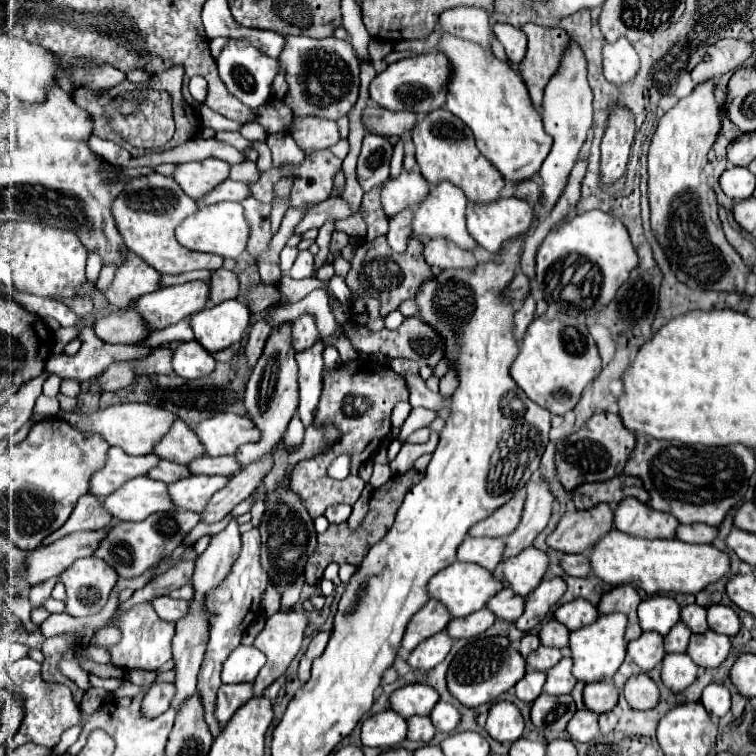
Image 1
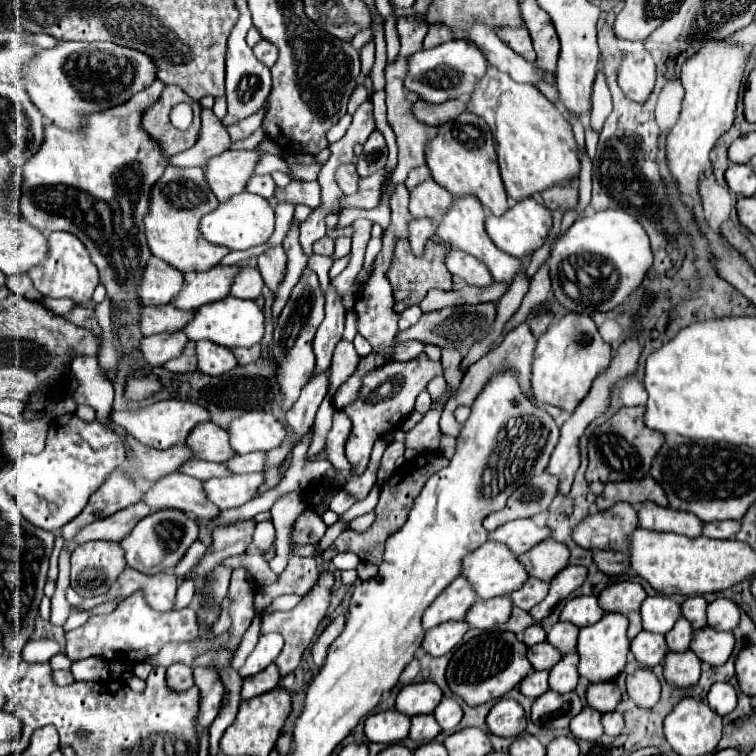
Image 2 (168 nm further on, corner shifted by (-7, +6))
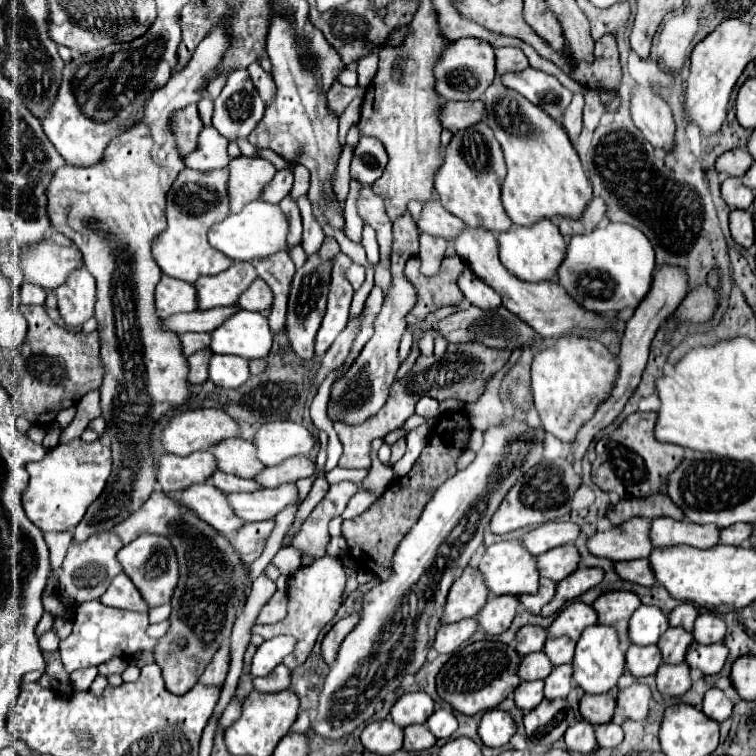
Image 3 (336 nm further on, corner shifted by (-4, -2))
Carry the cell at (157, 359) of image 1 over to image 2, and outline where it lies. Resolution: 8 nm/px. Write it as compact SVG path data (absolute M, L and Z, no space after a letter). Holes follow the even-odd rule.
M188 341L182 355L168 361L164 365L164 369L172 371L172 373L188 373L188 371L196 371L196 351L194 351L194 341Z

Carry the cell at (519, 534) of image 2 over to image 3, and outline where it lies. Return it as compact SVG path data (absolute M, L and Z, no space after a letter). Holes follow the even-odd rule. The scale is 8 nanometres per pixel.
M549 521L549 523L539 525L539 527L531 529L529 533L525 533L521 537L521 541L533 555L541 555L553 547L559 547L559 545L565 545L571 541L575 543L579 533L581 533L581 527L577 523Z

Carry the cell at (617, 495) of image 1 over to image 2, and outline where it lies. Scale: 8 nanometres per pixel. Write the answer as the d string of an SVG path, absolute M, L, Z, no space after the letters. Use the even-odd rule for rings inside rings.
M644 477L640 481L606 483L604 491L596 497L596 507L604 511L618 501L626 501L630 505L640 505L642 501L654 501L656 505L664 505L664 507L668 505L662 487L652 477Z

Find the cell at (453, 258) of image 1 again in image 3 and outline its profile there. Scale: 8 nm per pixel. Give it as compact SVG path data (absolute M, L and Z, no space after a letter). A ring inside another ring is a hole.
M469 267L459 277L459 289L463 291L465 299L479 309L501 307L501 297L497 295L497 291L493 291L487 283L483 283Z

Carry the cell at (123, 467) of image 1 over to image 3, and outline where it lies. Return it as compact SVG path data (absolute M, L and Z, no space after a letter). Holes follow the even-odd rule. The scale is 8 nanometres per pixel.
M197 451L187 457L163 455L159 461L157 481L163 491L183 491L193 483L205 483L217 471L217 461L209 451Z

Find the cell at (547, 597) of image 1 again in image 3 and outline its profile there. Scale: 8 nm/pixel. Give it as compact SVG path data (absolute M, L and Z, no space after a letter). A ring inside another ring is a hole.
M579 567L575 573L571 573L569 577L565 577L563 581L557 583L557 593L551 599L551 603L547 603L543 607L541 615L549 617L549 615L557 613L569 601L573 601L575 597L583 595L587 589L599 585L603 581L603 575L605 575L605 571L601 567Z

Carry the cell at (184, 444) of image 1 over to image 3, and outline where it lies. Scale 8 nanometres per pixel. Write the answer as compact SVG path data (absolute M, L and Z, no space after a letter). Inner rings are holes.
M227 439L211 449L213 455L217 455L217 467L225 473L233 473L245 479L253 479L257 471L263 471L265 465L257 459L255 447L247 439Z

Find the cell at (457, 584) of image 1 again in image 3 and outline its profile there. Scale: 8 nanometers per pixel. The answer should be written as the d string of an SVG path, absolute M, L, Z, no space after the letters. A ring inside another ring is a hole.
M519 539L499 541L487 547L479 571L495 595L523 595L537 593L539 589L537 557L529 555Z

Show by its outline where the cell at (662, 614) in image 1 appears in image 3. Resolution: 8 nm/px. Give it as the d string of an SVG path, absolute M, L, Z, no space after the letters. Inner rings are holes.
M641 605L629 621L629 641L633 645L653 645L669 627L667 617L653 605Z

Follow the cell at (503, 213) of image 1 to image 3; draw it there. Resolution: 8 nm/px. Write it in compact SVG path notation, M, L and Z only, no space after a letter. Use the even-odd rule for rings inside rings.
M543 219L531 227L511 227L511 231L505 231L499 235L499 253L501 263L521 281L551 281L557 275L557 267L561 267L561 259L565 259L567 243L565 237L559 233L559 227Z

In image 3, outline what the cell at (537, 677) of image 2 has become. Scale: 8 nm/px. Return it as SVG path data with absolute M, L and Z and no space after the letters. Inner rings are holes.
M533 681L533 683L521 683L515 691L515 705L527 713L533 707L537 707L543 701L543 681Z

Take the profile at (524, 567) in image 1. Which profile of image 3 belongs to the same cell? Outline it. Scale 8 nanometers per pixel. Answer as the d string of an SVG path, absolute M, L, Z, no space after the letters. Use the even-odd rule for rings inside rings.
M561 545L537 557L537 567L539 567L541 577L561 581L579 567L579 559L581 555L575 545Z

